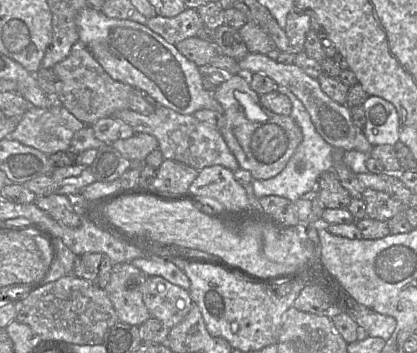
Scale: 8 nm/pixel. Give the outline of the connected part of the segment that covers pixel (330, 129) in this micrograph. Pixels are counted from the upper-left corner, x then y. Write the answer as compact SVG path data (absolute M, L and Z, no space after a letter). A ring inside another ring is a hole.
M249 52L238 62L242 73L246 75L255 73L264 74L273 79L278 86L283 86L290 90L303 103L317 132L333 148L346 151L356 150L369 155L373 146L366 139L362 130L355 126L349 107L332 100L321 89L317 79L307 75L294 63L279 63L265 54Z

